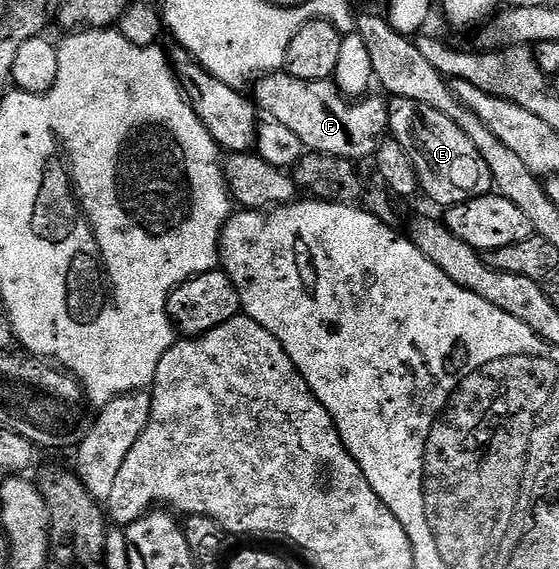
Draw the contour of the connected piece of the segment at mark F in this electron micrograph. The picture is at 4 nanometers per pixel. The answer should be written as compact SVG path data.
M284 70L275 71L252 84L251 98L268 118L287 125L306 149L335 157L370 158L389 129L389 105L384 98L348 98L329 79L296 79Z

